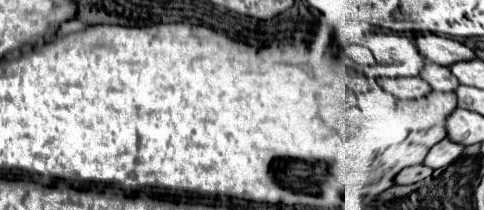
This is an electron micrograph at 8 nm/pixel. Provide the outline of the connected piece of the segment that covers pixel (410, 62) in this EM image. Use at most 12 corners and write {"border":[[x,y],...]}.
{"border":[[373,33],[363,39],[375,65],[369,77],[419,75],[425,57],[413,37]]}

